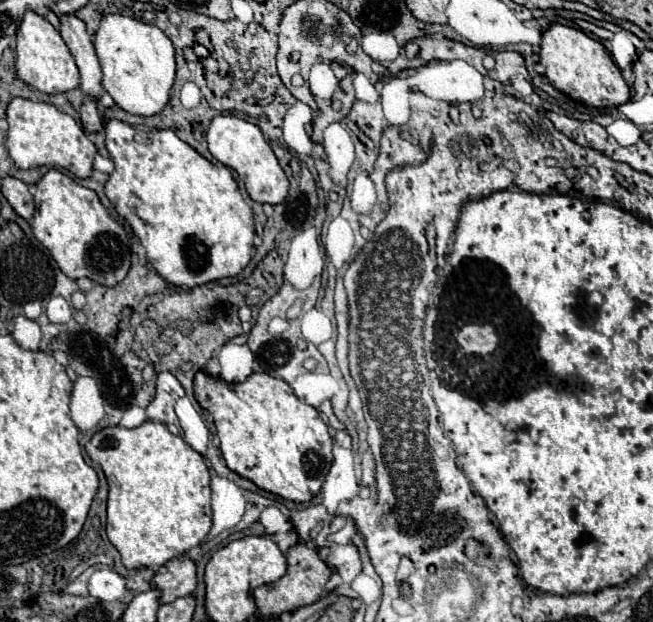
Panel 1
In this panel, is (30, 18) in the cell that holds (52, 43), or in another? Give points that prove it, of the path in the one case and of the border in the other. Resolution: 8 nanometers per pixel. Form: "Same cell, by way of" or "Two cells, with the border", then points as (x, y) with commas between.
Same cell, by way of (40, 33)

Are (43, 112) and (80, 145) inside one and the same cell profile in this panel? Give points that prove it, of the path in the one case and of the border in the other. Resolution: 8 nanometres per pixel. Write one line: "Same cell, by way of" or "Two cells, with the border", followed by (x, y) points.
Same cell, by way of (70, 139)

